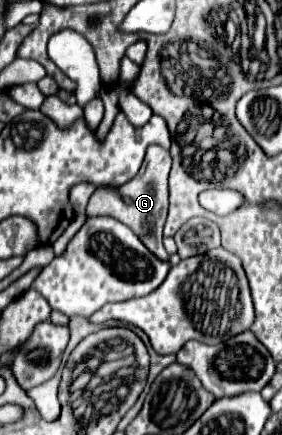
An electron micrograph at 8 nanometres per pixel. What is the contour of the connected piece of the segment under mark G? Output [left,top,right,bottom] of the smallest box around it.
[86,144,172,260]

